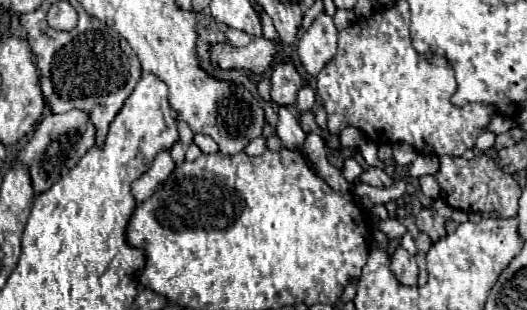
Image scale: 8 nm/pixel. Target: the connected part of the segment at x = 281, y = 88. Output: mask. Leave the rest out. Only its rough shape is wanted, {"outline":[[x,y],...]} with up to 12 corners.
{"outline":[[280,62],[270,76],[270,96],[278,106],[294,106],[302,78]]}

